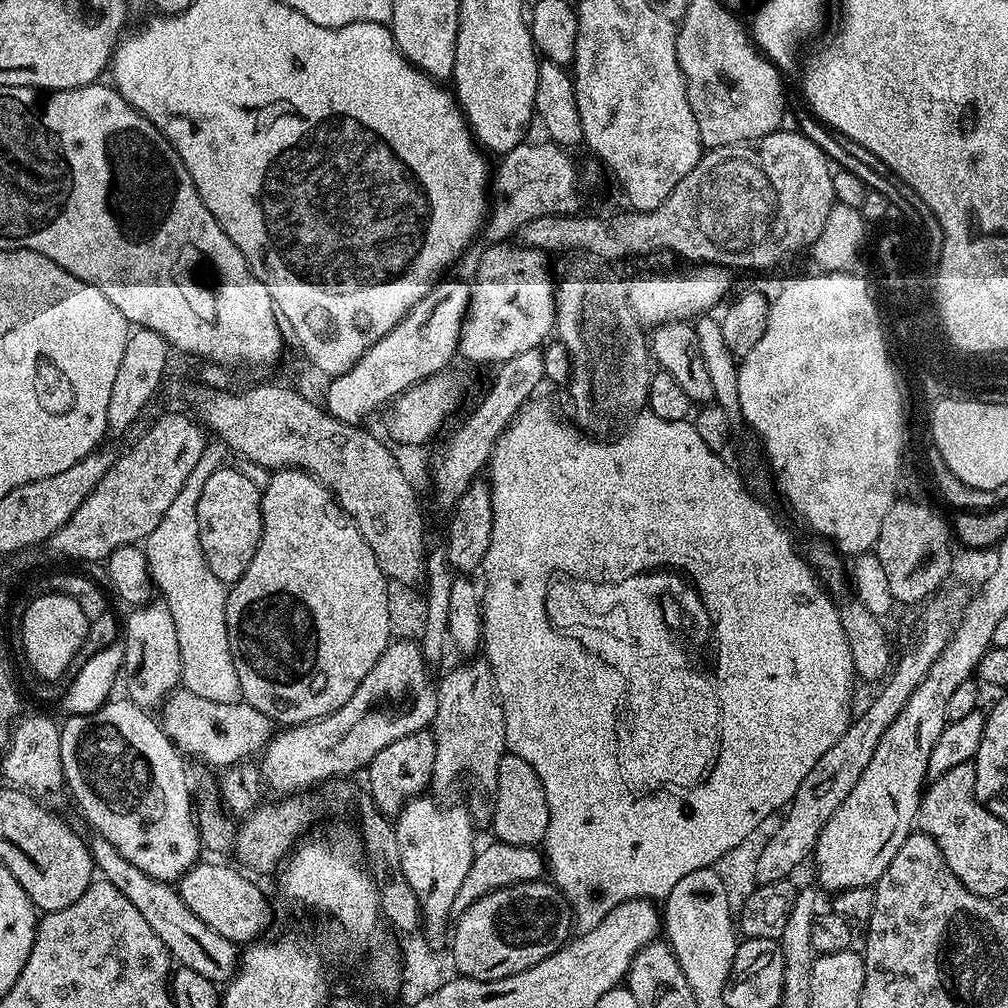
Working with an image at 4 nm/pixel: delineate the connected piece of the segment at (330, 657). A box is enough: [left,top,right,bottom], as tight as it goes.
[226,468,394,726]

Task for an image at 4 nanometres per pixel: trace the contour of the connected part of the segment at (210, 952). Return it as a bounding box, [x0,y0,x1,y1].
[90,836,238,986]

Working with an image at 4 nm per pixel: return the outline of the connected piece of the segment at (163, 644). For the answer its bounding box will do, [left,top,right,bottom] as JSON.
[122,602,182,710]

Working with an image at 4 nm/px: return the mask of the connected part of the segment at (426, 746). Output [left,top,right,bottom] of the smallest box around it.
[366,731,434,818]

